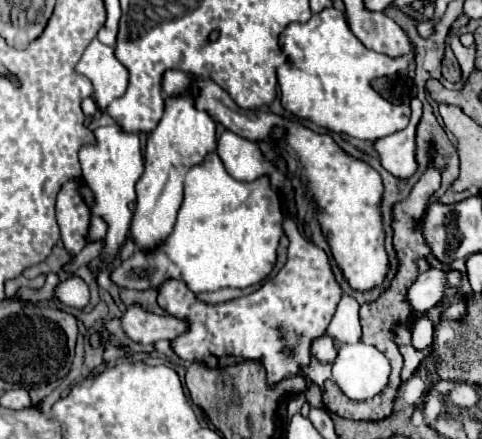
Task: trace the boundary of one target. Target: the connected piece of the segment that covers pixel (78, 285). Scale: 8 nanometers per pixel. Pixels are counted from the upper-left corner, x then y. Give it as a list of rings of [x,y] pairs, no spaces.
[[[71,276],[57,284],[55,296],[69,308],[85,308],[89,304],[89,286],[81,278]]]

